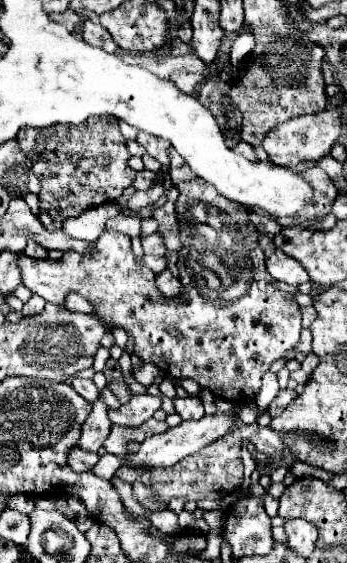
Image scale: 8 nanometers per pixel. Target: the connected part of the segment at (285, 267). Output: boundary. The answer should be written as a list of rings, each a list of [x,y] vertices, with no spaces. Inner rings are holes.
[[[261,234],[259,238],[259,244],[267,256],[267,270],[269,274],[275,278],[275,280],[281,280],[281,282],[287,282],[291,286],[299,286],[303,282],[309,280],[305,268],[291,256],[287,256],[285,252],[281,252],[279,248],[275,248],[273,244],[273,238]]]

